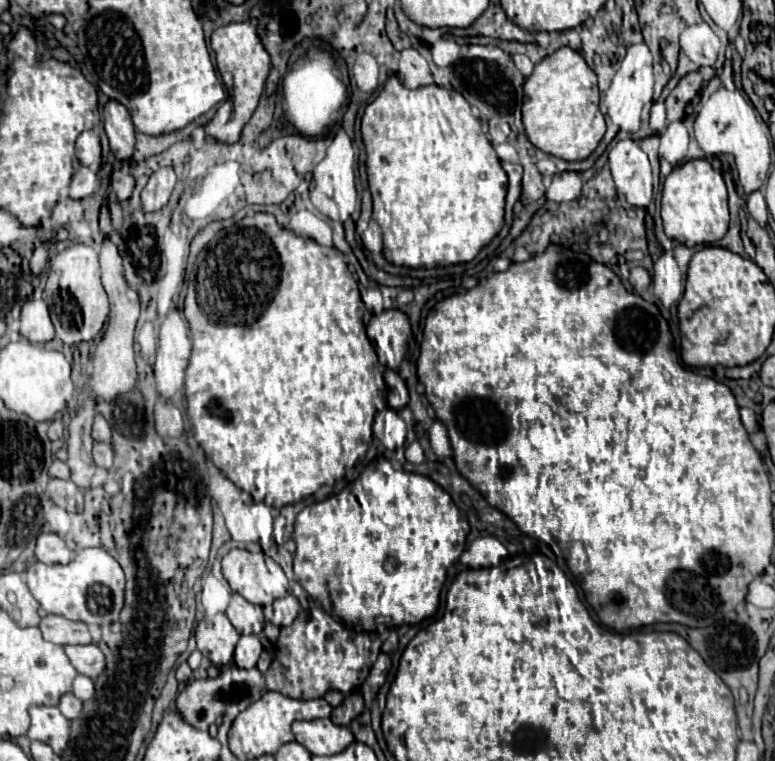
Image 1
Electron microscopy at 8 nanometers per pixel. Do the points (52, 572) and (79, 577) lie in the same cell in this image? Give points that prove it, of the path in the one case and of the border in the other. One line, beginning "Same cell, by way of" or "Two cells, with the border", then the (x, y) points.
Same cell, by way of (55, 571)

